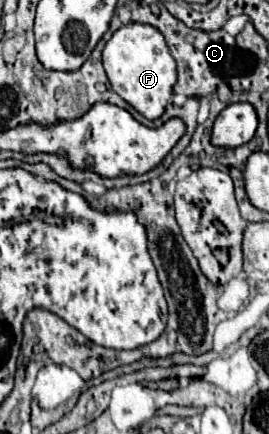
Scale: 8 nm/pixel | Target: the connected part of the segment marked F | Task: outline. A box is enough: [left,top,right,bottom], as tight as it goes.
[102,22,176,120]

